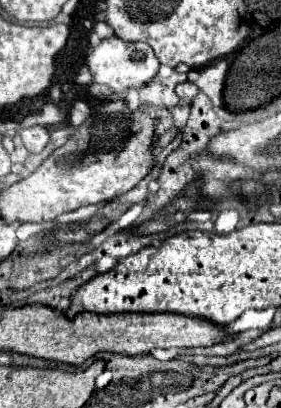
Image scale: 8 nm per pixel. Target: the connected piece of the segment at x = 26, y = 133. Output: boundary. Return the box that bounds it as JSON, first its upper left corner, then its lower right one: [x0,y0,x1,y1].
[20,127,50,153]

